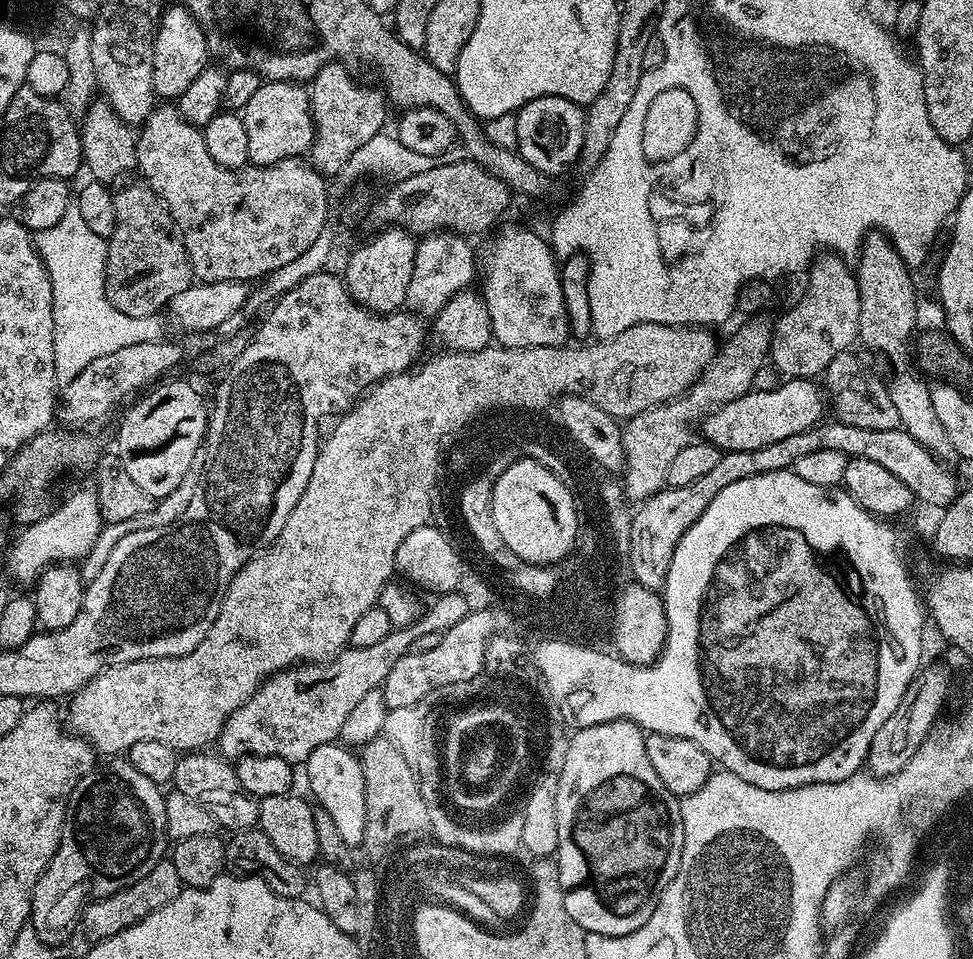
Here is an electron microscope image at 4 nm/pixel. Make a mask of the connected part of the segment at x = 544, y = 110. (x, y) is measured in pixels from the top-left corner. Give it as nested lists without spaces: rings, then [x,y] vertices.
[[[557,96],[534,98],[523,104],[515,113],[518,122],[516,148],[521,158],[545,174],[564,172],[572,163],[575,165],[584,141],[584,114],[581,105]]]

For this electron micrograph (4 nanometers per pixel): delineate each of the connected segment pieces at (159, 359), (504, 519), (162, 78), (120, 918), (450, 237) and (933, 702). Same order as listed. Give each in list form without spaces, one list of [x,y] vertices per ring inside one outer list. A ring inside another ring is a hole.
[[[160,340],[140,342],[134,346],[122,346],[122,350],[114,350],[114,354],[94,358],[94,362],[90,362],[90,366],[86,366],[78,378],[63,385],[58,396],[59,423],[72,430],[87,429],[92,426],[88,424],[106,419],[123,400],[131,401],[141,390],[167,377],[167,372],[180,360],[180,348],[176,344],[164,343]]]
[[[521,459],[515,461],[496,480],[496,484],[493,487],[492,518],[494,520],[494,526],[498,528],[498,534],[502,536],[502,541],[506,544],[510,551],[512,551],[513,557],[515,557],[517,561],[526,564],[559,565],[561,563],[560,560],[566,559],[568,555],[571,557],[573,555],[574,549],[577,547],[576,531],[579,528],[579,518],[576,516],[574,498],[572,497],[570,490],[568,490],[566,486],[556,484],[554,474],[552,474],[551,471],[546,468],[546,466],[542,466],[536,460]]]
[[[178,2],[161,14],[160,24],[161,28],[154,32],[152,41],[154,92],[157,97],[164,99],[165,96],[168,99],[165,101],[172,102],[189,88],[190,82],[194,82],[194,78],[198,78],[204,68],[209,67],[210,53],[202,26],[198,26],[194,14],[190,14],[190,10]]]
[[[171,859],[159,860],[154,866],[154,870],[150,870],[150,874],[146,874],[146,878],[138,878],[138,882],[125,888],[119,888],[106,898],[91,900],[80,914],[79,931],[81,933],[84,931],[88,942],[105,940],[118,934],[123,928],[129,928],[142,922],[142,918],[146,918],[150,914],[154,914],[154,910],[166,906],[166,902],[170,902],[180,891],[182,891],[182,885],[178,878],[178,870],[174,870]]]
[[[441,230],[421,239],[414,254],[414,274],[410,274],[410,286],[406,290],[404,303],[407,311],[421,318],[435,318],[454,298],[456,292],[463,292],[469,287],[472,275],[477,275],[478,260],[472,257],[472,248],[467,239],[454,232]]]
[[[925,665],[917,673],[916,679],[903,695],[898,710],[874,734],[866,761],[867,769],[873,775],[889,776],[899,773],[915,759],[917,751],[933,733],[931,730],[944,706],[949,690],[950,676],[944,667]]]

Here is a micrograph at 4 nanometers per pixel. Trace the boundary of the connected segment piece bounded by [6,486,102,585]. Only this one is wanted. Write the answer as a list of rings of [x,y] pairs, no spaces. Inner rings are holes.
[[[95,487],[80,488],[73,496],[64,500],[61,508],[49,511],[38,522],[27,525],[20,533],[15,533],[10,547],[6,553],[8,559],[8,572],[16,580],[31,585],[40,579],[44,569],[51,568],[53,564],[67,564],[79,562],[94,546],[102,527],[98,494]]]

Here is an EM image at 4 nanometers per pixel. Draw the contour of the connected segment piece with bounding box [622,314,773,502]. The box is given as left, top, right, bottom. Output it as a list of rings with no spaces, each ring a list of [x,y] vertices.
[[[756,314],[745,319],[748,321],[725,344],[723,341],[717,347],[715,358],[706,366],[706,370],[700,377],[689,386],[687,392],[683,392],[678,399],[659,404],[650,410],[642,410],[637,416],[627,417],[622,428],[624,433],[622,487],[623,493],[629,501],[643,502],[665,487],[668,483],[668,471],[673,459],[694,439],[692,431],[695,428],[697,431],[698,425],[716,408],[721,408],[726,402],[734,402],[738,398],[745,396],[747,392],[753,391],[755,375],[758,374],[760,368],[765,367],[771,351],[773,321],[771,319],[767,320],[766,317],[767,315],[764,314]]]

